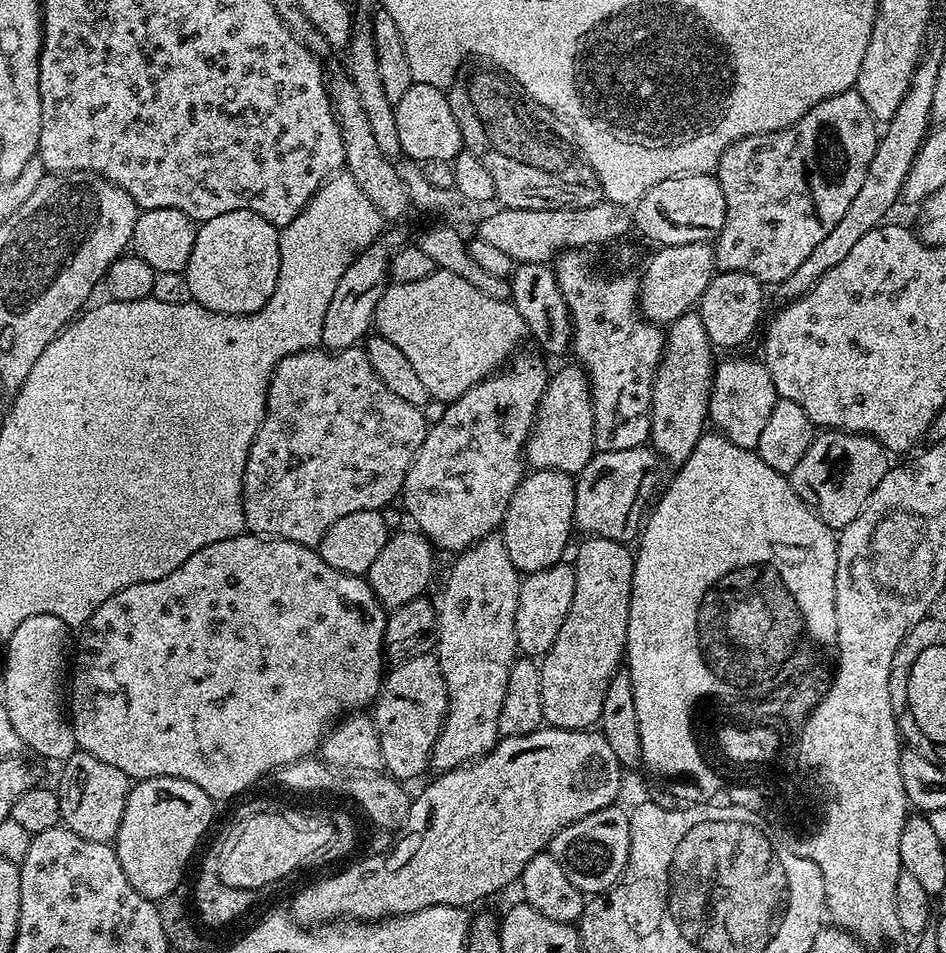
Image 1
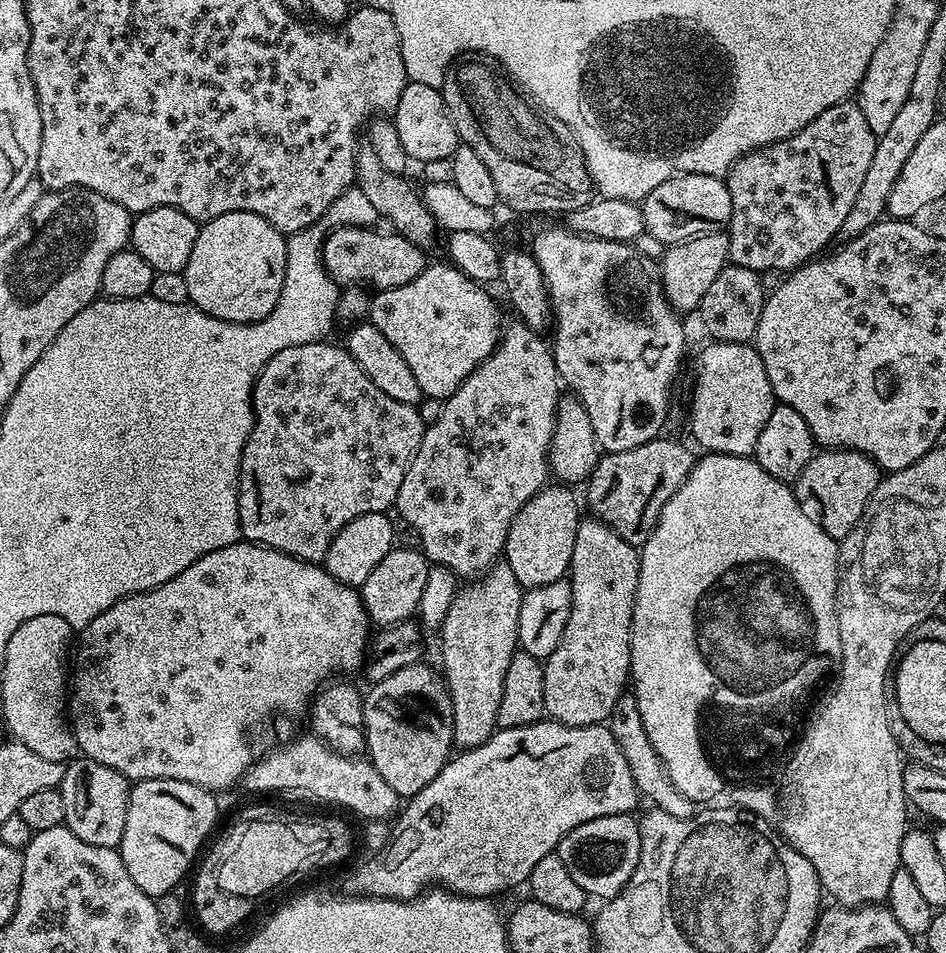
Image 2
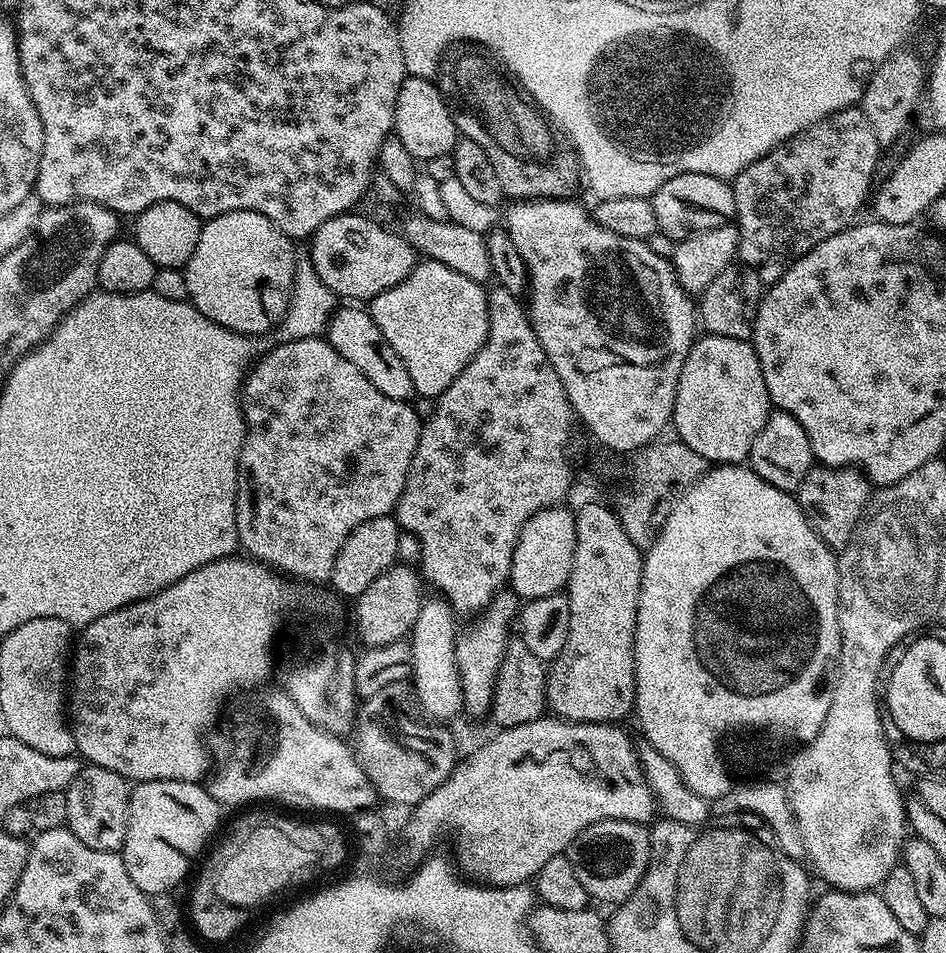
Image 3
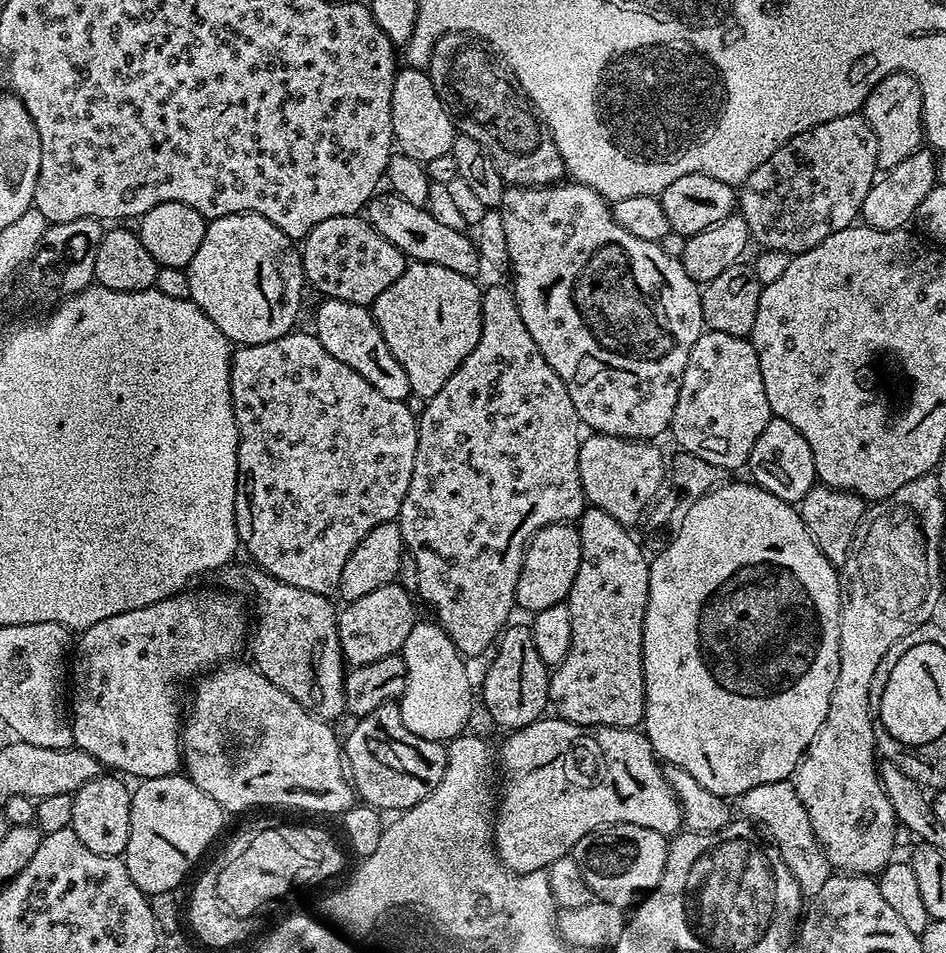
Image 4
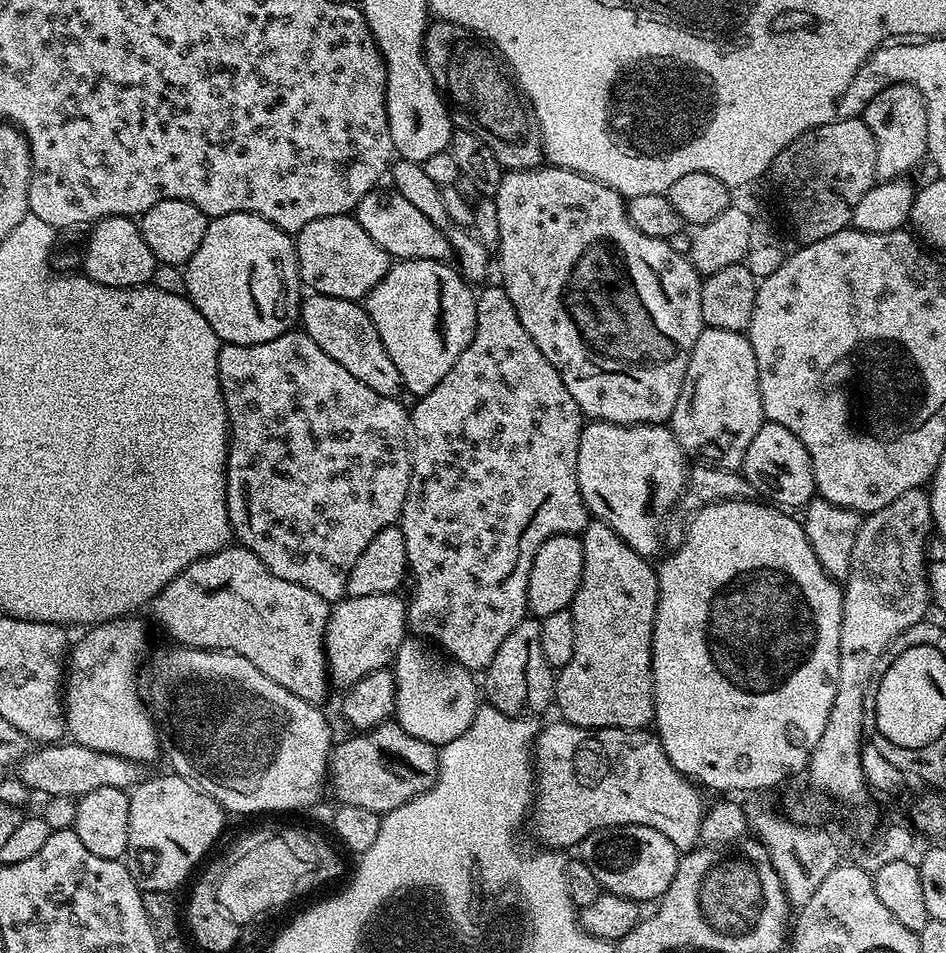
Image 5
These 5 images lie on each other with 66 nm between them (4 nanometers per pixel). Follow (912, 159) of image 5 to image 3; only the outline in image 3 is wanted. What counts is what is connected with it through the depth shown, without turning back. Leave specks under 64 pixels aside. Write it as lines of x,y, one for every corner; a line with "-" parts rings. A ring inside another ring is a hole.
909,50
894,52
874,70
864,88
864,97
858,107
866,114
866,122
870,122
870,130
874,130
874,138
878,138
881,146
892,144
908,128
908,119
922,104
926,92
926,64

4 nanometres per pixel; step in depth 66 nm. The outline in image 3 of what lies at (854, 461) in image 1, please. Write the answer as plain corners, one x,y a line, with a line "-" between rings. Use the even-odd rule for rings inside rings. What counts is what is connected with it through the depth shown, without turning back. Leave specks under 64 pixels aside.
814,466
806,474
802,486
795,492
795,497
800,501
800,509
804,511
804,517
810,522
810,526
833,550
843,550
850,542
854,530
858,526
864,514
864,509
870,497
870,481
859,468
826,468

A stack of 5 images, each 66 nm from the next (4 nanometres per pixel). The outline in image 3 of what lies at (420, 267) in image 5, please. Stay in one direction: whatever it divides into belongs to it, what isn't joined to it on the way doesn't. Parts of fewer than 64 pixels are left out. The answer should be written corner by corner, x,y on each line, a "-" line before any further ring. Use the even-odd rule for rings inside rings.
425,259
417,263
416,269
405,280
398,282
398,286
390,286
390,290
371,300
370,311
386,342
390,342
398,358
406,362
410,382
414,382
416,396
420,398
441,396
450,382
454,382
454,378
466,370
488,337
488,292
485,285
466,278
466,274
458,274
458,270
450,270
450,266
442,266
442,262
437,260

